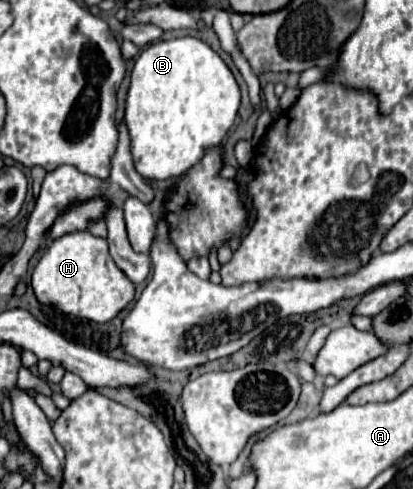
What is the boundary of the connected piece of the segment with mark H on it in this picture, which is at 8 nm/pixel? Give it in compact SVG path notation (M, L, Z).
M87 230L69 232L55 238L37 262L31 286L41 304L55 306L63 314L105 324L113 320L135 298L135 284L117 268L107 250L107 240Z

